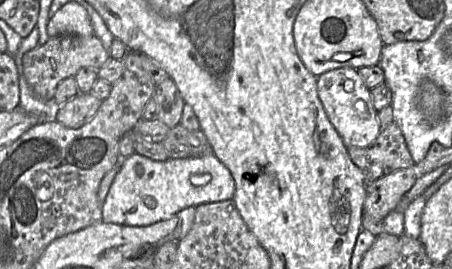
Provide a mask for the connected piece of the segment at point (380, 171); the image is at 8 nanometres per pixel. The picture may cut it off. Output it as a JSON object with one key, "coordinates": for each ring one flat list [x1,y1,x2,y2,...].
{"coordinates":[[396,122,382,130,370,146,347,146,347,151,353,163,363,172,366,185,416,164]]}

